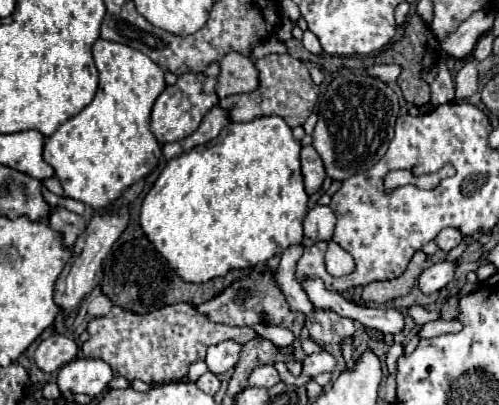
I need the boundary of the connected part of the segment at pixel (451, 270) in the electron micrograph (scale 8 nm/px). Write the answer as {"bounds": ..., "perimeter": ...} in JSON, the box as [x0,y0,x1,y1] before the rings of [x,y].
{"bounds":[419,261,457,293],"perimeter":[[[439,261],[429,265],[421,277],[419,277],[419,289],[423,293],[433,293],[433,291],[441,291],[455,275],[457,269],[457,261]]]}

